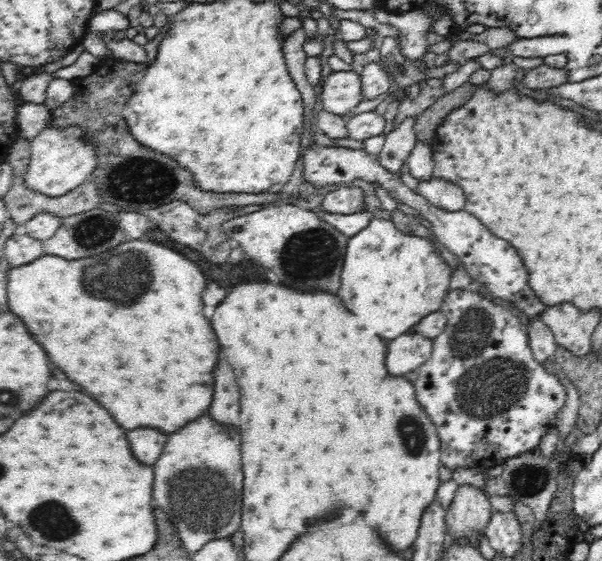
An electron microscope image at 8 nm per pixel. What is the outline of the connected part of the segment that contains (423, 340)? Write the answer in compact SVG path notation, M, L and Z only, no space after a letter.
M418 332L414 334L404 334L400 338L396 338L390 344L390 356L388 356L388 368L392 374L414 375L416 370L425 362L431 359L433 350L433 339L428 338Z

